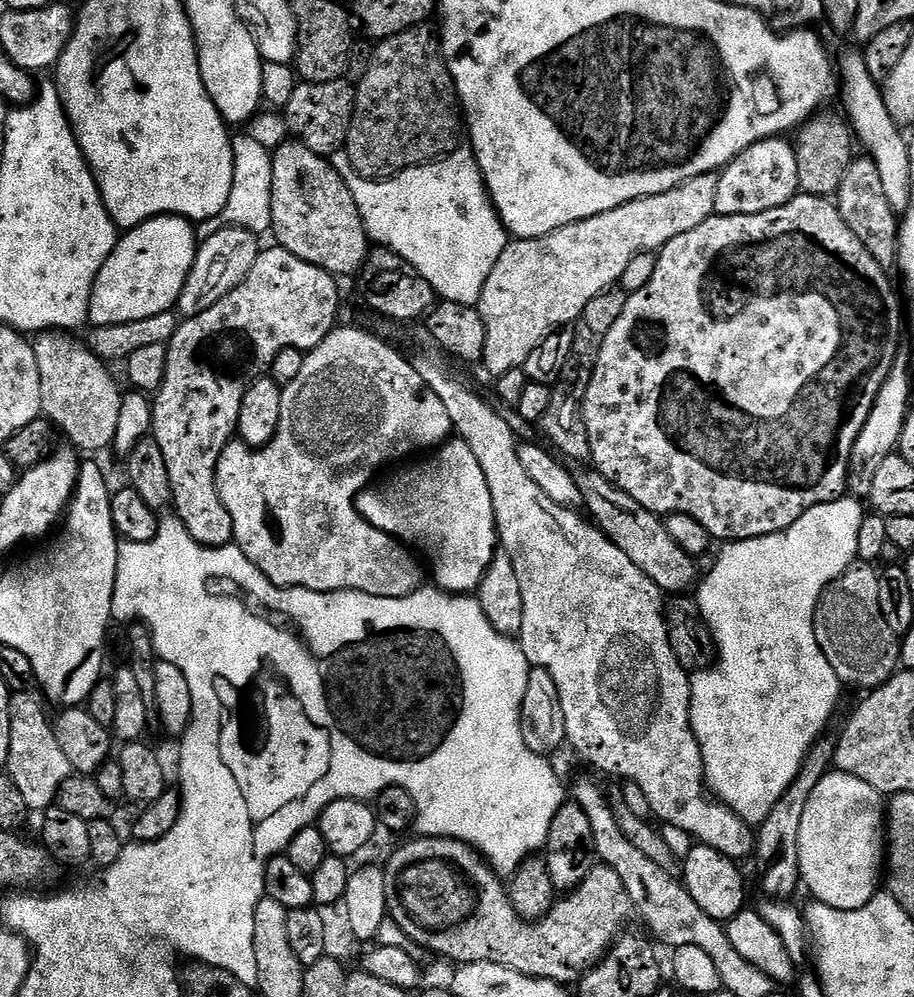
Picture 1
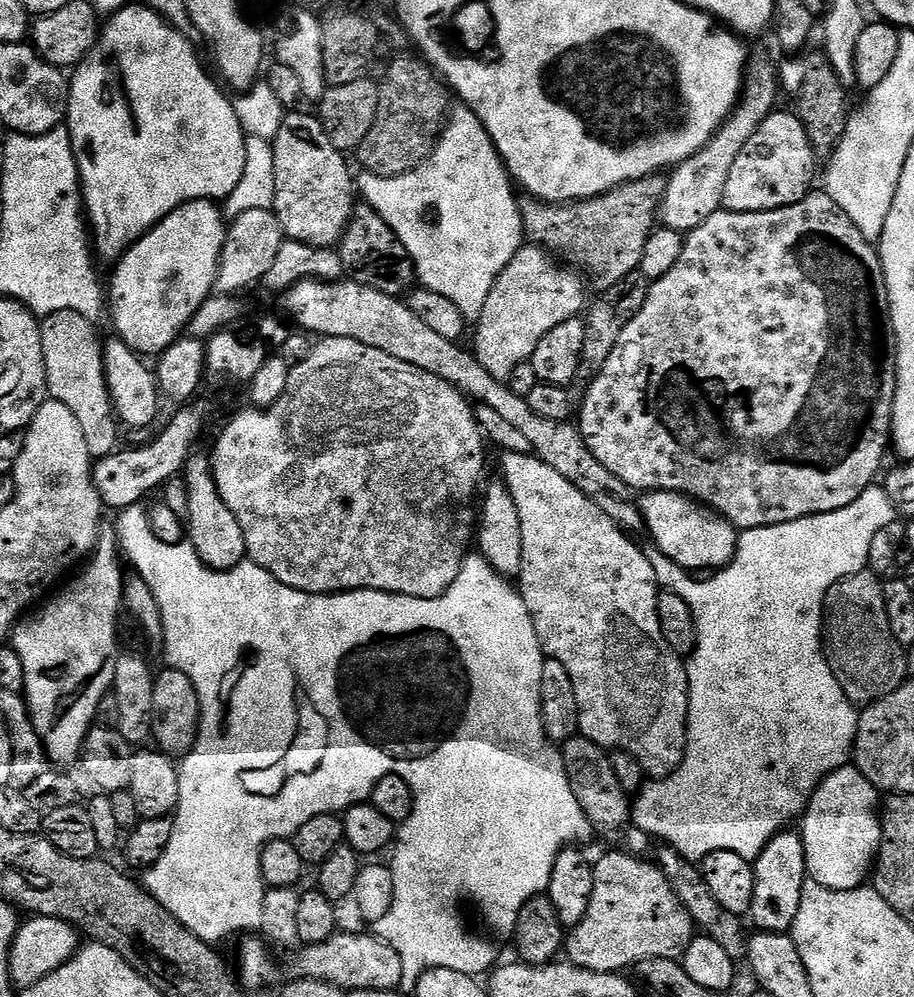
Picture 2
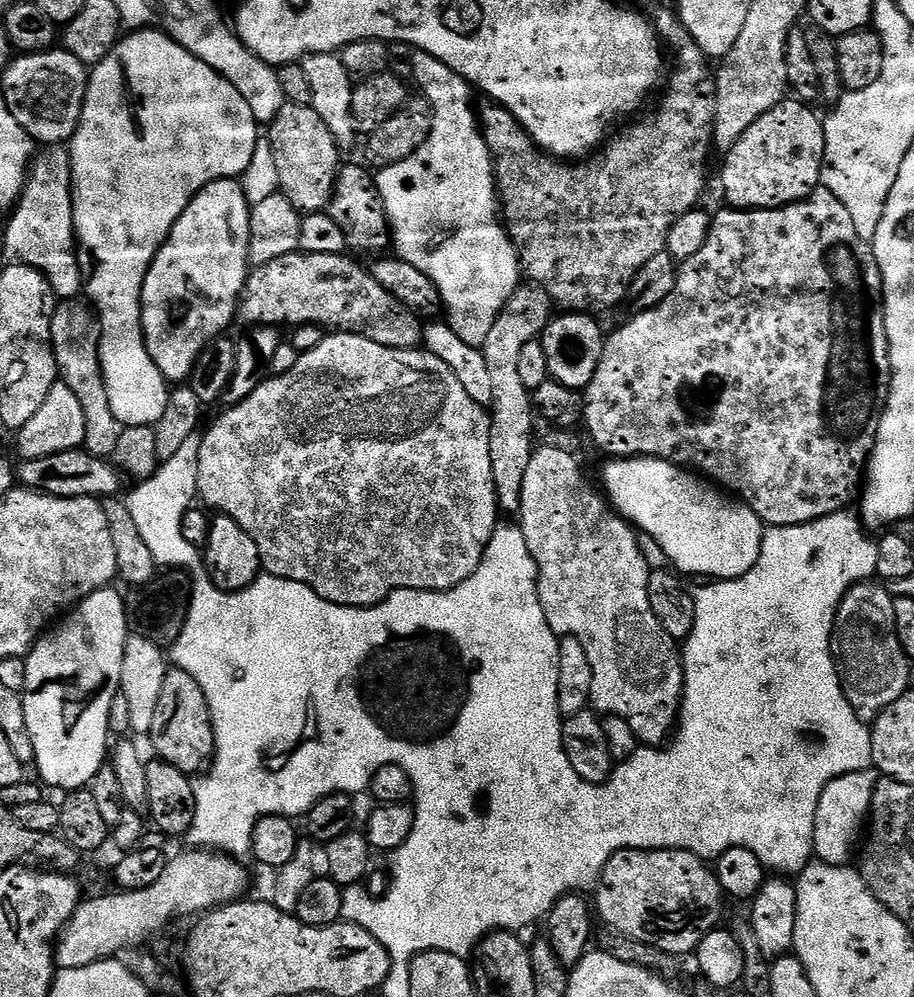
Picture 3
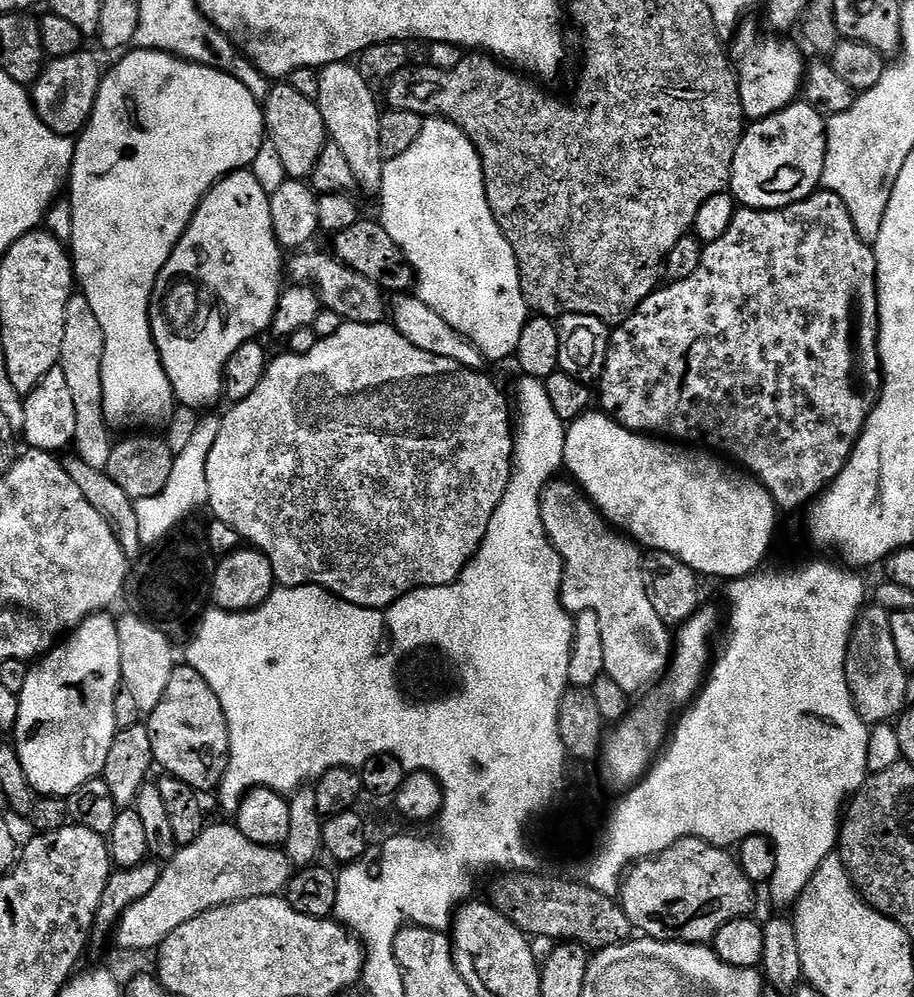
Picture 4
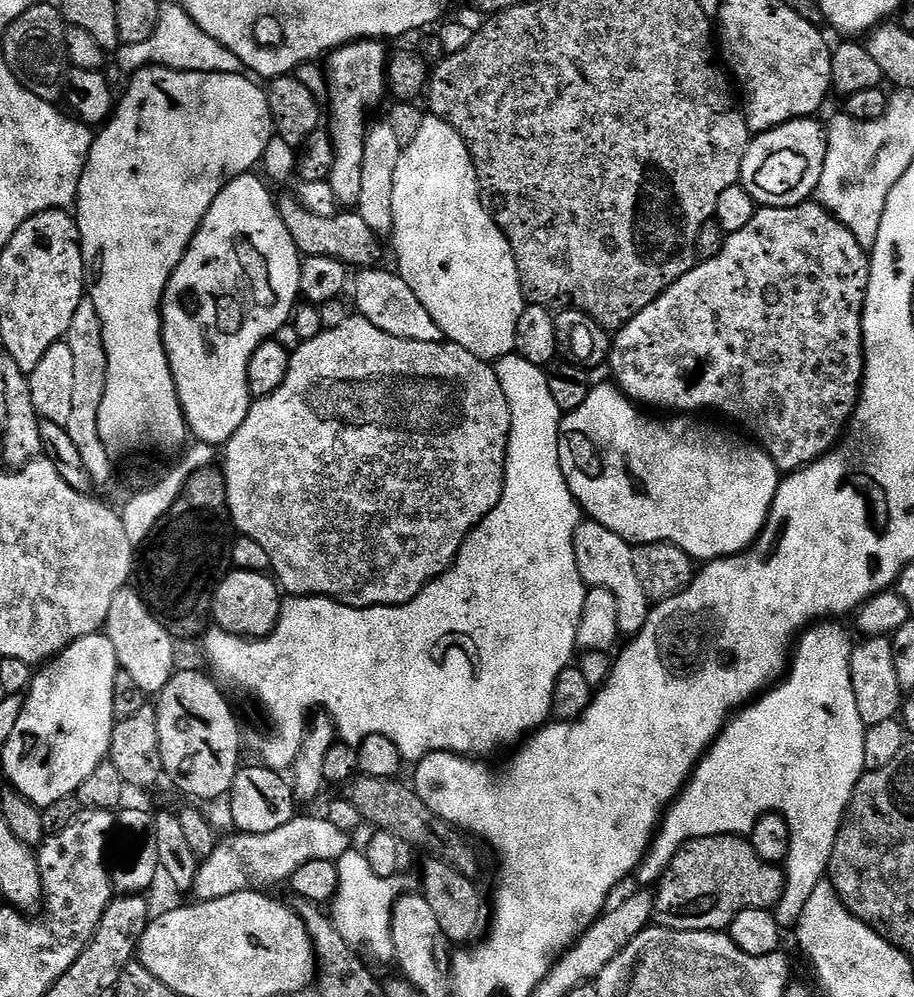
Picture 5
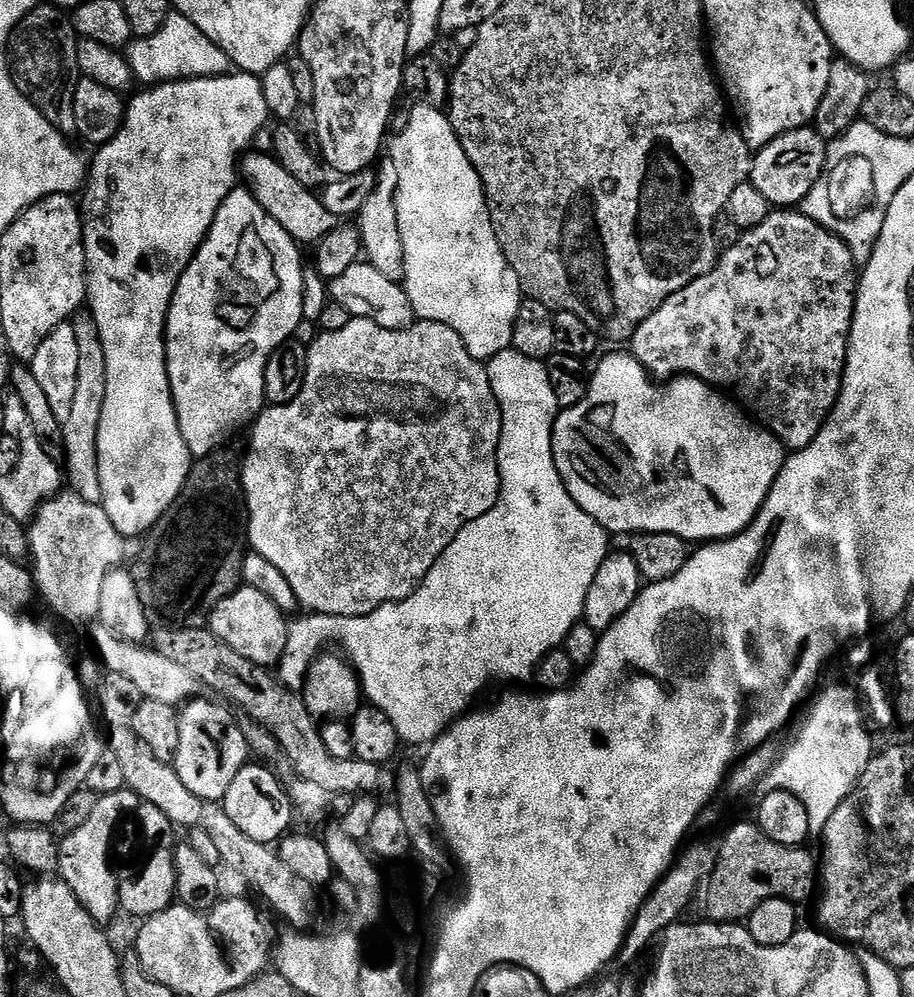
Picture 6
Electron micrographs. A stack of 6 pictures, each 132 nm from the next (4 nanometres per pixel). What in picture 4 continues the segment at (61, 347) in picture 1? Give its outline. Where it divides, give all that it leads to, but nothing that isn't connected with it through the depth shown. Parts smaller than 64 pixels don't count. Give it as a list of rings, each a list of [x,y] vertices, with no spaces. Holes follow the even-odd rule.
[[[74,294],[66,306],[66,326],[62,330],[62,350],[59,368],[66,374],[66,382],[74,401],[74,452],[86,466],[105,469],[114,445],[104,413],[102,394],[102,354],[104,353],[104,331],[98,323],[90,302],[83,294]]]

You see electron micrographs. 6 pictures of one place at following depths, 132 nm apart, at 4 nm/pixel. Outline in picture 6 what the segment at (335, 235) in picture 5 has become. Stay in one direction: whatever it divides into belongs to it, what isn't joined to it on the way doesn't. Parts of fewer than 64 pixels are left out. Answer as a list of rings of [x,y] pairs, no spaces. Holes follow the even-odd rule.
[[[255,150],[247,155],[242,160],[242,180],[248,183],[245,184],[247,191],[251,192],[262,210],[266,210],[266,214],[270,214],[270,218],[274,218],[278,226],[292,236],[297,245],[315,245],[336,228],[338,218],[326,210],[319,195],[313,189],[302,186],[302,182],[290,175],[290,170],[286,170],[286,166],[282,166],[275,155]]]

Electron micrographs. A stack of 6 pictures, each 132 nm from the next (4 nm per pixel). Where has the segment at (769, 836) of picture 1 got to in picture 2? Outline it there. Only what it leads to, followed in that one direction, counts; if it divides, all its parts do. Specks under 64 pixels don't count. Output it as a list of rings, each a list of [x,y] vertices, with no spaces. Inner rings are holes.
[[[785,830],[770,842],[766,842],[766,850],[758,854],[752,869],[754,870],[754,902],[750,920],[761,932],[791,933],[794,918],[798,918],[798,905],[802,903],[802,886],[809,879],[806,866],[806,850],[804,838],[799,831]]]

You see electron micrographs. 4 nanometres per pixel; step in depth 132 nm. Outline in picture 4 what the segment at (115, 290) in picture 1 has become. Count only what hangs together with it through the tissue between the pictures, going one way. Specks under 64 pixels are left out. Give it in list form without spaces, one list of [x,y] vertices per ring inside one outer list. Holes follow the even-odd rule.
[[[241,170],[232,172],[229,176],[218,181],[210,191],[204,196],[204,201],[198,206],[190,226],[182,234],[178,246],[174,246],[174,254],[166,262],[166,266],[158,274],[156,285],[152,291],[152,305],[148,308],[148,317],[152,323],[152,337],[156,343],[156,349],[160,355],[162,366],[166,370],[166,378],[170,378],[172,395],[181,405],[195,410],[208,410],[211,404],[216,404],[224,396],[224,367],[226,362],[230,362],[230,354],[238,350],[248,340],[263,337],[263,332],[267,333],[272,327],[272,319],[278,310],[278,302],[282,285],[286,280],[286,256],[280,247],[278,238],[274,234],[274,218],[270,218],[271,195],[262,188],[258,178],[251,170]]]

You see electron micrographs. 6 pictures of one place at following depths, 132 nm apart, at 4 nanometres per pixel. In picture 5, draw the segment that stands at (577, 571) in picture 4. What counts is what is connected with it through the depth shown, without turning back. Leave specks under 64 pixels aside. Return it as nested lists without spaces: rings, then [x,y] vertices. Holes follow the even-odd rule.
[[[585,519],[574,534],[574,558],[578,562],[578,574],[582,574],[588,588],[610,590],[618,602],[618,626],[625,637],[631,638],[642,630],[650,611],[646,590],[638,582],[634,570],[633,545],[623,540],[614,530],[602,526],[597,520]]]

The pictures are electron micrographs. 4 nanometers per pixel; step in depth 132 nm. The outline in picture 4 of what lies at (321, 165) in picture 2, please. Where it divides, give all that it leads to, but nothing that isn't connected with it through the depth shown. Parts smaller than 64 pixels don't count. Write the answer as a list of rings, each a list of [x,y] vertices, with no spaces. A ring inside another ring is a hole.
[[[276,82],[268,89],[268,97],[262,102],[264,110],[264,131],[266,140],[274,144],[279,157],[285,167],[287,179],[307,181],[314,170],[314,162],[318,162],[318,154],[322,152],[325,144],[329,143],[328,128],[324,125],[324,119],[320,113],[320,107],[316,102],[310,101],[305,95],[300,94],[288,82]]]

